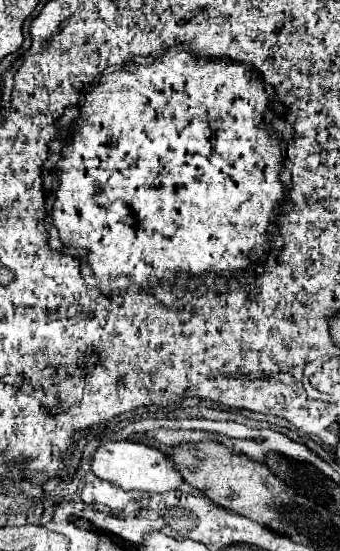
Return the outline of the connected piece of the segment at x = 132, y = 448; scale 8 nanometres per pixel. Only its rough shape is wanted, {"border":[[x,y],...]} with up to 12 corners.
{"border":[[101,443],[91,471],[119,489],[177,491],[177,467],[159,449]]}

